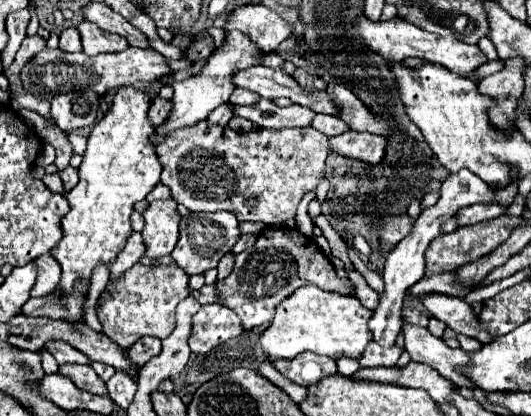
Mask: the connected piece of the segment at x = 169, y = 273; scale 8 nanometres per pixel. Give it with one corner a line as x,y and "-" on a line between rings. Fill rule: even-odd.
134,265
112,283
106,285
98,297
96,315
102,323
102,333
118,343
122,349
130,349
138,339
154,335
158,339
168,337
176,327
176,305
188,295
188,275
176,265

